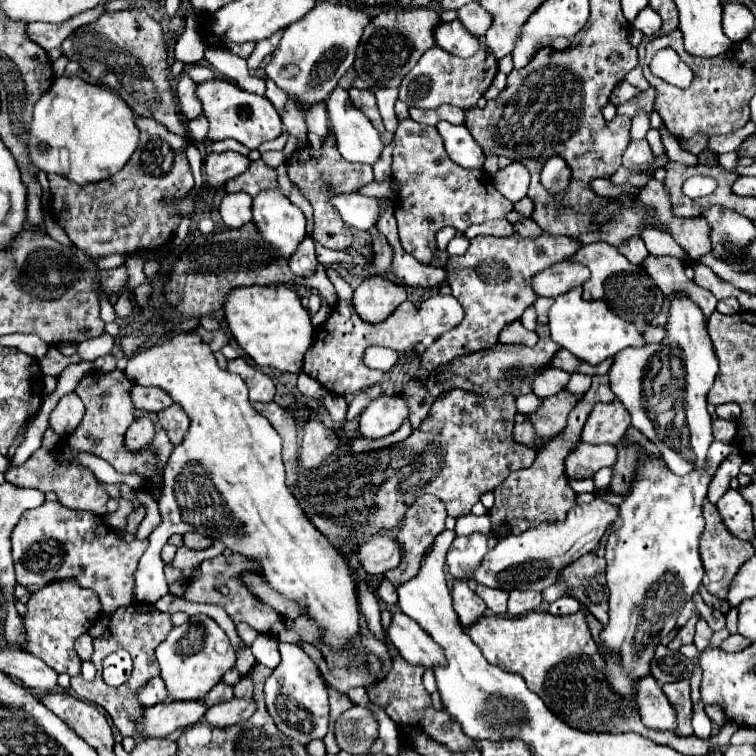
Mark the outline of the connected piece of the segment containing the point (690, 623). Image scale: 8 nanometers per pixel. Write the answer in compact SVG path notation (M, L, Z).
M697 616L689 618L689 620L687 620L687 624L679 630L677 638L669 644L669 648L677 650L681 644L689 644L689 642L693 642L693 636L695 636L695 624L697 624Z

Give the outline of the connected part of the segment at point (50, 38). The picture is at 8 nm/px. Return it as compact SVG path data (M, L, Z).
M97 6L95 10L87 10L83 14L77 14L75 18L69 18L63 24L49 24L49 22L31 22L27 26L27 36L39 44L43 50L59 48L61 42L79 26L95 22L103 14L103 6Z

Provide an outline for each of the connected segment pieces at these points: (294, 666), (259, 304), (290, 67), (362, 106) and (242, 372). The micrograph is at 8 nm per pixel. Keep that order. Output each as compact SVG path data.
M277 640L281 664L265 682L265 704L275 726L287 738L307 746L315 738L323 738L329 730L329 702L323 678L315 662L303 652L298 643Z
M239 286L239 288L233 288L223 302L223 310L225 310L225 320L227 320L227 326L233 334L233 338L257 366L271 366L281 372L301 374L303 354L313 344L315 328L307 316L307 310L301 306L299 296L289 286Z
M329 2L317 4L299 22L285 28L273 60L265 68L267 76L299 106L313 106L327 100L339 78L351 68L363 28L369 22L371 18L361 10Z
M351 88L351 90L349 90L349 96L351 96L351 102L373 122L373 126L375 126L379 132L385 132L385 126L383 126L383 122L381 122L381 114L379 114L377 102L375 102L375 94L373 94L371 90Z
M235 358L235 360L229 360L227 364L227 370L229 372L235 372L239 374L247 388L249 388L249 400L255 404L255 402L271 402L273 400L273 394L275 394L275 384L271 382L271 378L263 372L259 372L257 368L253 368L251 364L247 364L243 358Z

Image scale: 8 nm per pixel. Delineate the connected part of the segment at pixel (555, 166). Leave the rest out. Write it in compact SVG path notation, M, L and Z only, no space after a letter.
M559 156L549 158L541 172L541 184L547 188L547 192L551 194L565 192L569 188L569 182L571 182L571 170L567 162Z

